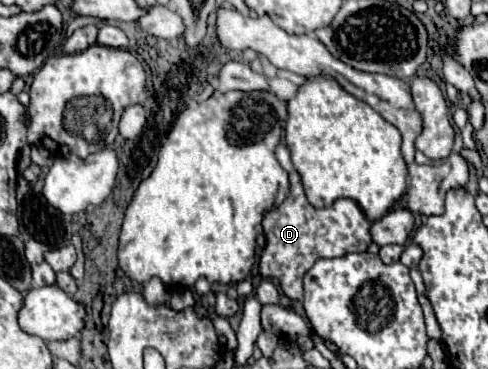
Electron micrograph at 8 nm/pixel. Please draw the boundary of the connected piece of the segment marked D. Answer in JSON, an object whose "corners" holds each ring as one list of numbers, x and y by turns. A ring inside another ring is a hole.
{"corners":[[279,144,275,156,283,170,289,174,289,194,281,206,265,214,263,232,267,244,261,254,261,276,279,280,281,290,291,300,303,298,303,276,319,258,339,258,351,252,365,252,371,246,371,220,365,216,361,206,351,198,339,198,329,208,313,208,305,198,301,176,297,174,289,150]]}

